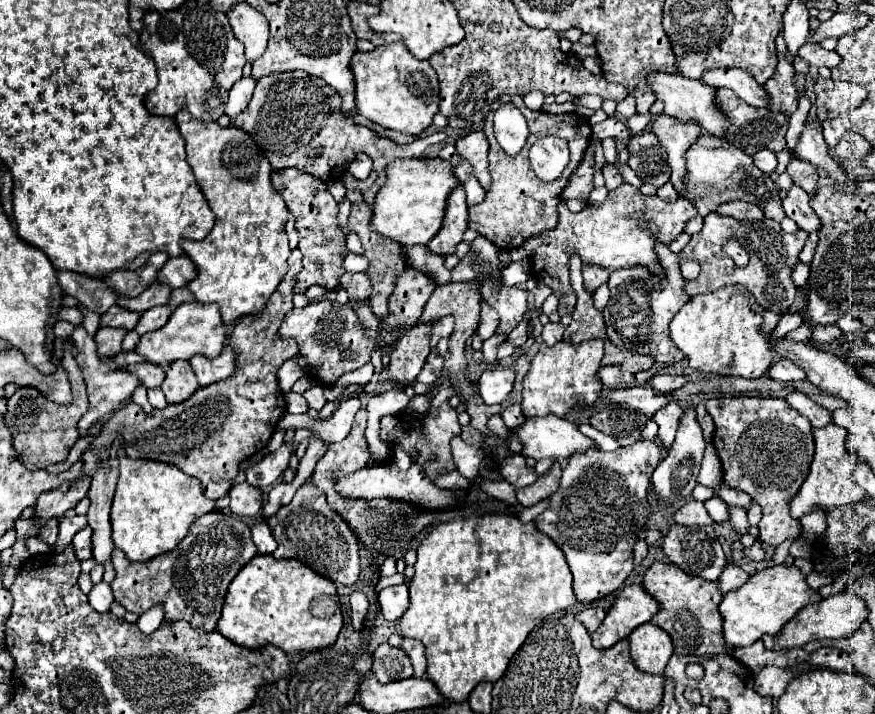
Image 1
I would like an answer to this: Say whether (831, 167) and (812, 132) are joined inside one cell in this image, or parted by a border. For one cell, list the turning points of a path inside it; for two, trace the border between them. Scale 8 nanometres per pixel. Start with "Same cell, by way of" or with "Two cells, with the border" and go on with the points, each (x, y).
Same cell, by way of (808, 140)

